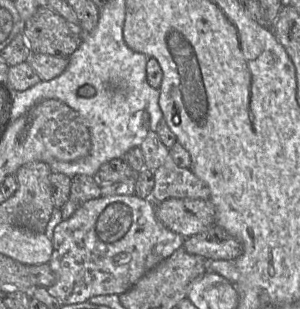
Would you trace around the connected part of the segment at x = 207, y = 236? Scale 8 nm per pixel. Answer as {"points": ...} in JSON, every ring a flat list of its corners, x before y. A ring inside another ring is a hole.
{"points":[[218,225,185,238,182,247,188,253,201,256,205,260,234,261,243,252,241,242]]}

